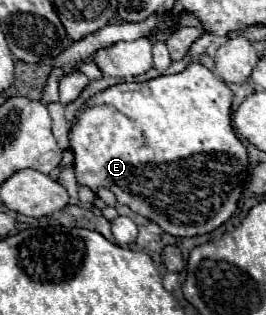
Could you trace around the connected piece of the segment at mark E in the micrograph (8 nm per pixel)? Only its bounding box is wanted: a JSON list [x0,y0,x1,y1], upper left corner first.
[69,62,247,236]

